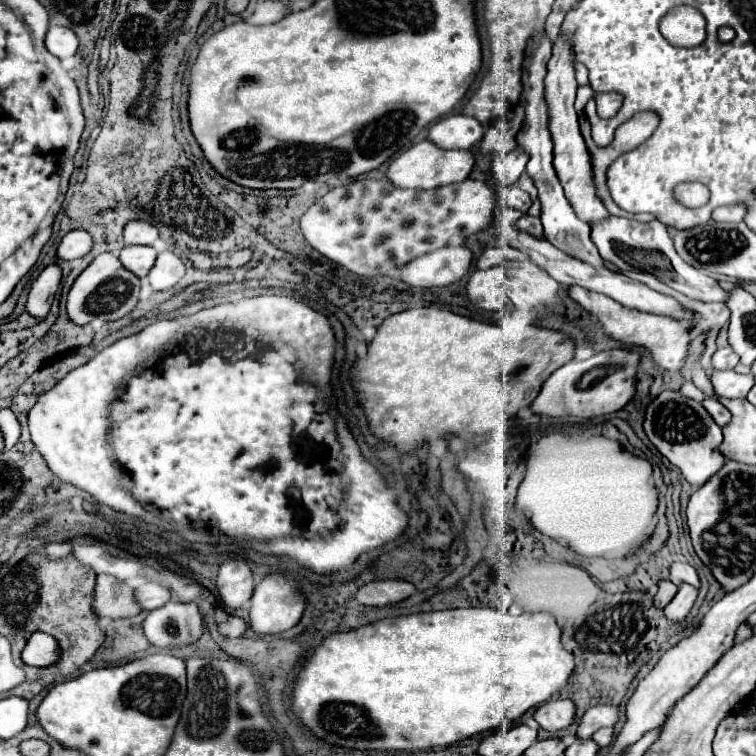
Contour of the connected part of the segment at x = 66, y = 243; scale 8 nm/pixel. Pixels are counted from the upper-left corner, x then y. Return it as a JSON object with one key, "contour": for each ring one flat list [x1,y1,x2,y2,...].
{"contour":[[77,229,77,231,71,231,67,233,59,247,57,247,57,257,59,259,79,259,83,255,87,255,91,251,91,241,89,241,89,235,83,231,83,229]]}

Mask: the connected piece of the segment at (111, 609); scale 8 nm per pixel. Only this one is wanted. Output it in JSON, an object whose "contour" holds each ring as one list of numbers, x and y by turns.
{"contour":[[107,573,97,575,93,609,99,617,111,617,111,619,125,619,141,613,141,605,137,603,131,585]]}

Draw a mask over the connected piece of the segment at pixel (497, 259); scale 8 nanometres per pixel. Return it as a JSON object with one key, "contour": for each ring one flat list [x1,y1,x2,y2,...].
{"contour":[[487,247,483,255,477,259,477,269,489,269,495,265,501,265,505,259,505,249,503,247]]}

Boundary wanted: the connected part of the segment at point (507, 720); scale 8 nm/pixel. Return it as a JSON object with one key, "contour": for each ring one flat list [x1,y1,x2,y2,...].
{"contour":[[447,609,435,613,417,613,417,615,401,615,381,619,377,623,347,631,333,633,321,641,321,645,313,651,311,659,305,663,305,669,299,673,299,679,293,689,293,711,297,717,321,739,331,745,349,747,349,749,377,749,377,751,415,751,415,749,431,749,445,747,455,741,467,739,471,735,511,725,521,719,525,711,549,701,561,685,565,685,575,669,573,655,561,645,561,629,553,615,549,613,523,613,519,617,507,615,499,609]]}

